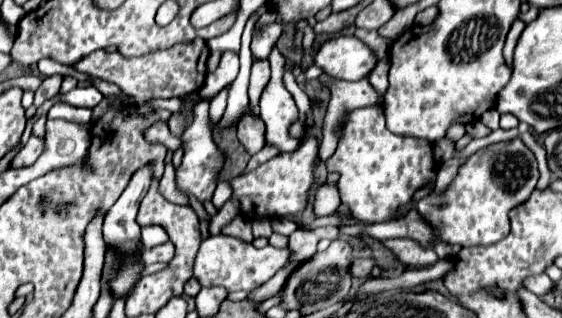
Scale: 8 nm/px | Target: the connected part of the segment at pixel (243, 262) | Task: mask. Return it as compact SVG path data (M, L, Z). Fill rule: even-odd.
M214 235L202 241L200 251L194 261L194 277L202 287L222 285L226 289L256 289L266 283L280 267L288 263L288 249L276 249L266 245L264 249L256 249L250 243L244 243L236 237Z

